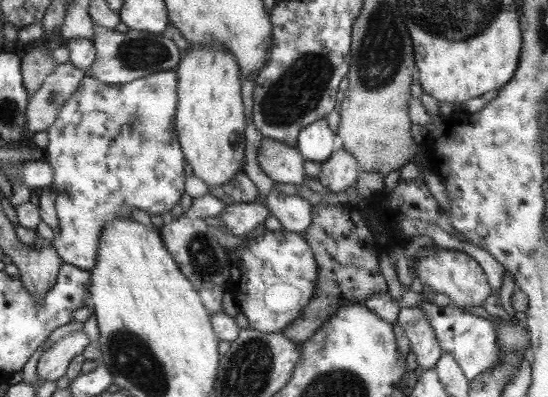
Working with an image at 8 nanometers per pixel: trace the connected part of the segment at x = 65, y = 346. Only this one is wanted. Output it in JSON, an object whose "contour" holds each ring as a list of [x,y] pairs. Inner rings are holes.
{"contour":[[[83,328],[77,329],[57,340],[43,350],[36,364],[37,378],[43,381],[56,381],[65,374],[69,361],[82,353],[85,345],[89,344],[89,337]]]}

